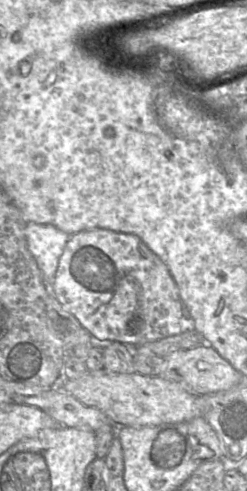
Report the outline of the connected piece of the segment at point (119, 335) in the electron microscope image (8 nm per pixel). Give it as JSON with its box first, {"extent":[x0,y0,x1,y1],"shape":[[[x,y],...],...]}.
{"extent":[51,228,194,347],"shape":[[[96,228],[72,235],[59,259],[51,292],[100,344],[120,342],[137,347],[194,329],[192,318],[184,317],[179,290],[167,266],[133,234]]]}

